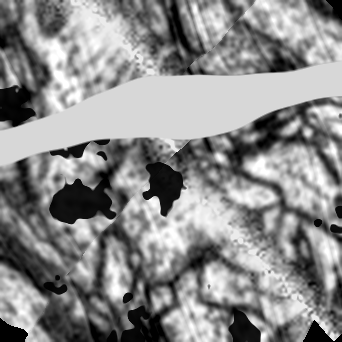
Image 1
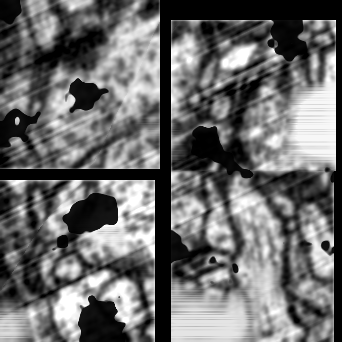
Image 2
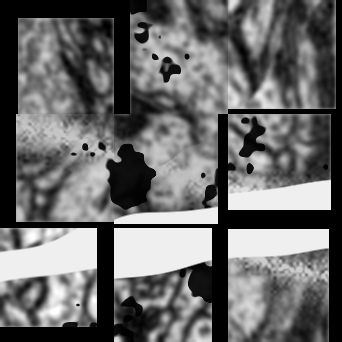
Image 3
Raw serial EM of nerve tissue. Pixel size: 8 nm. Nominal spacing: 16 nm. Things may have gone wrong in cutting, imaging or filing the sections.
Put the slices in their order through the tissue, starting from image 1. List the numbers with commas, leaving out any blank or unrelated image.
1, 3, 2

